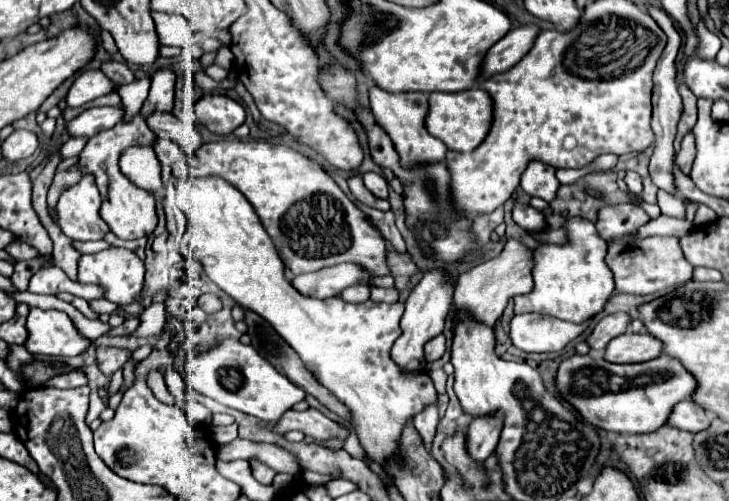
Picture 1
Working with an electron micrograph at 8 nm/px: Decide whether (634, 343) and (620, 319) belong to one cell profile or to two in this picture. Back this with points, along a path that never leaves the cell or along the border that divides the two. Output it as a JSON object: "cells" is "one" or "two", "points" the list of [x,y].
{"cells":"two","points":[[600,354],[602,351],[605,351],[607,344],[613,338],[630,330]]}

